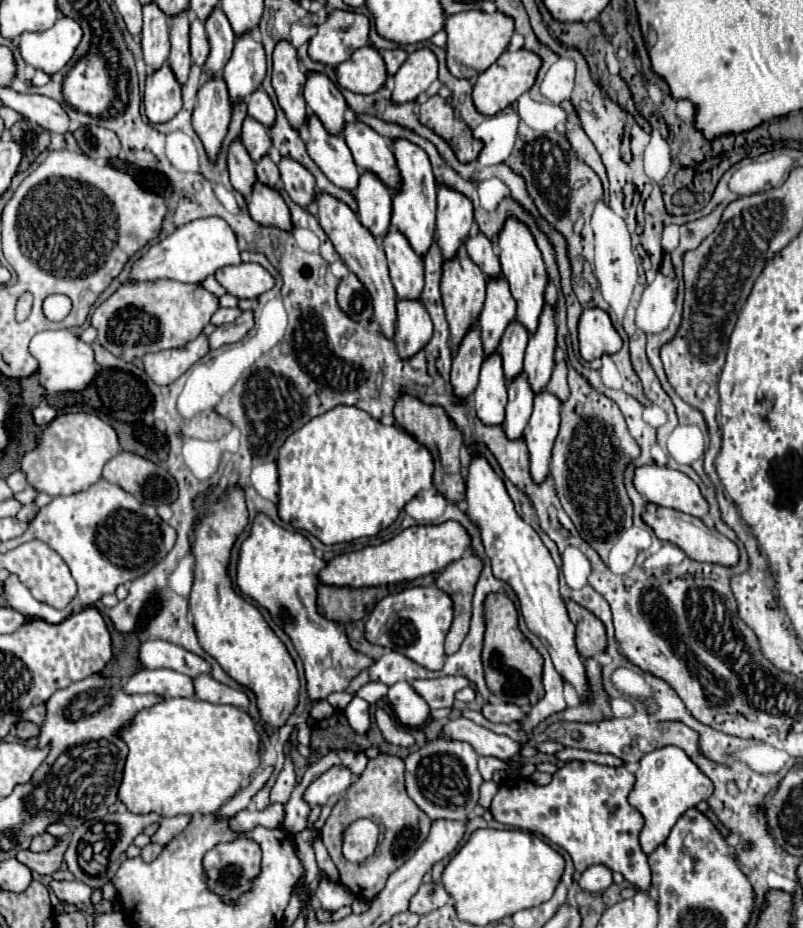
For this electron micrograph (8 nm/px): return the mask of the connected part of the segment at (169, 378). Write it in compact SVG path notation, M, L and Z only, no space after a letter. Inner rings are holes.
M202 332L194 342L188 342L182 348L160 350L154 354L144 354L142 364L144 370L156 384L170 384L180 378L194 362L198 362L204 354L208 354L208 336Z

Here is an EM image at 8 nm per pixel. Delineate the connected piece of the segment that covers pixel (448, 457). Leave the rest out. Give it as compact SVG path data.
M400 394L394 406L394 416L398 426L418 438L434 456L436 472L434 472L434 486L450 500L460 502L464 498L464 478L460 474L460 448L462 448L462 432L450 418L446 418L446 410L442 406L426 406L426 402L418 402L418 398L410 398L410 394Z

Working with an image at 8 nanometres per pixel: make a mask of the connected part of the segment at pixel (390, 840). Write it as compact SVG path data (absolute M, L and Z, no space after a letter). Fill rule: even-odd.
M382 752L368 762L360 778L336 802L332 814L328 816L324 828L320 830L320 838L328 848L332 862L340 870L342 884L348 886L358 898L372 900L384 888L388 876L396 868L400 868L408 858L414 856L418 846L428 838L430 826L432 826L430 818L426 818L426 814L422 814L422 810L418 810L418 806L414 806L414 800L410 800L410 796L406 794L404 760ZM358 818L369 818L376 822L380 827L380 836L374 856L370 856L362 864L352 864L342 856L342 834L346 826L350 826L350 822Z

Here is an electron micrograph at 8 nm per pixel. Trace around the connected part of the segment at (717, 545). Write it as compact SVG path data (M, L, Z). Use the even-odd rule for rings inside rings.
M648 506L646 514L644 514L644 522L654 530L654 534L660 540L668 540L668 542L676 544L688 558L692 558L696 562L710 562L710 564L718 564L724 568L732 568L740 560L740 550L732 540L722 536L718 530L710 530L700 518L694 518L690 514L684 514L684 512L678 512L672 508Z

